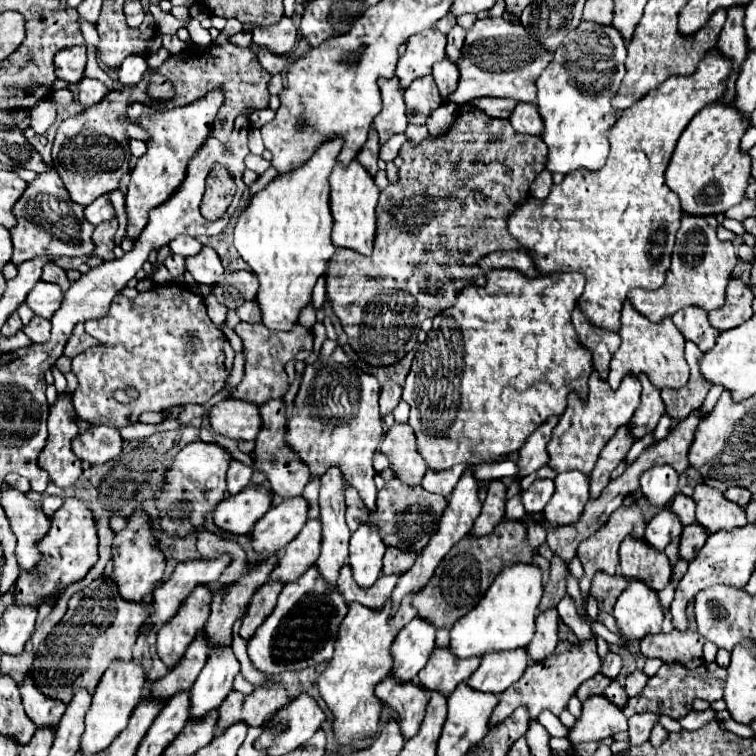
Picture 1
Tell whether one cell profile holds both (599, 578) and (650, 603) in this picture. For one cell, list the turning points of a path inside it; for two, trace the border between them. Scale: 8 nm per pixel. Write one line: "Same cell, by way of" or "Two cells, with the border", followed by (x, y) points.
Two cells, with the border (612, 614), (616, 601), (620, 596), (620, 593), (622, 593), (622, 591), (628, 586), (629, 579)

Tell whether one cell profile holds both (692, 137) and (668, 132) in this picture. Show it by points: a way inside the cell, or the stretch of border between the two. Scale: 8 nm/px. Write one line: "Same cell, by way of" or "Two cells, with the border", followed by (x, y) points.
Two cells, with the border (684, 213), (678, 194), (674, 193), (666, 183), (666, 169), (670, 164), (678, 139), (688, 126), (688, 123), (708, 103), (722, 99)

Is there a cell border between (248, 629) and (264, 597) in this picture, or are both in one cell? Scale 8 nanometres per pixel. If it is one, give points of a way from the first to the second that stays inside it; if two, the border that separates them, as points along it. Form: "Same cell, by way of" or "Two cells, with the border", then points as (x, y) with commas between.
Same cell, by way of (260, 612)

